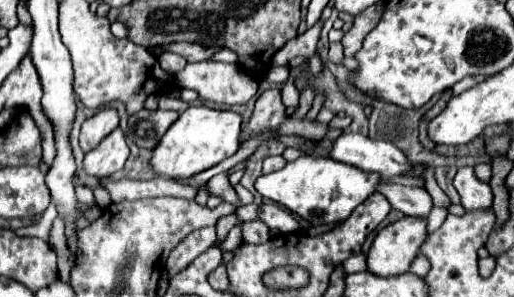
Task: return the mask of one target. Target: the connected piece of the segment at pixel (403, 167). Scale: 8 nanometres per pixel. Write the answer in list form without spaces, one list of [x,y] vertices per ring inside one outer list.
[[[343,132],[335,138],[333,148],[325,156],[357,166],[365,172],[377,172],[381,178],[403,176],[403,172],[411,168],[405,154],[391,142],[371,140],[369,136],[353,132]]]

